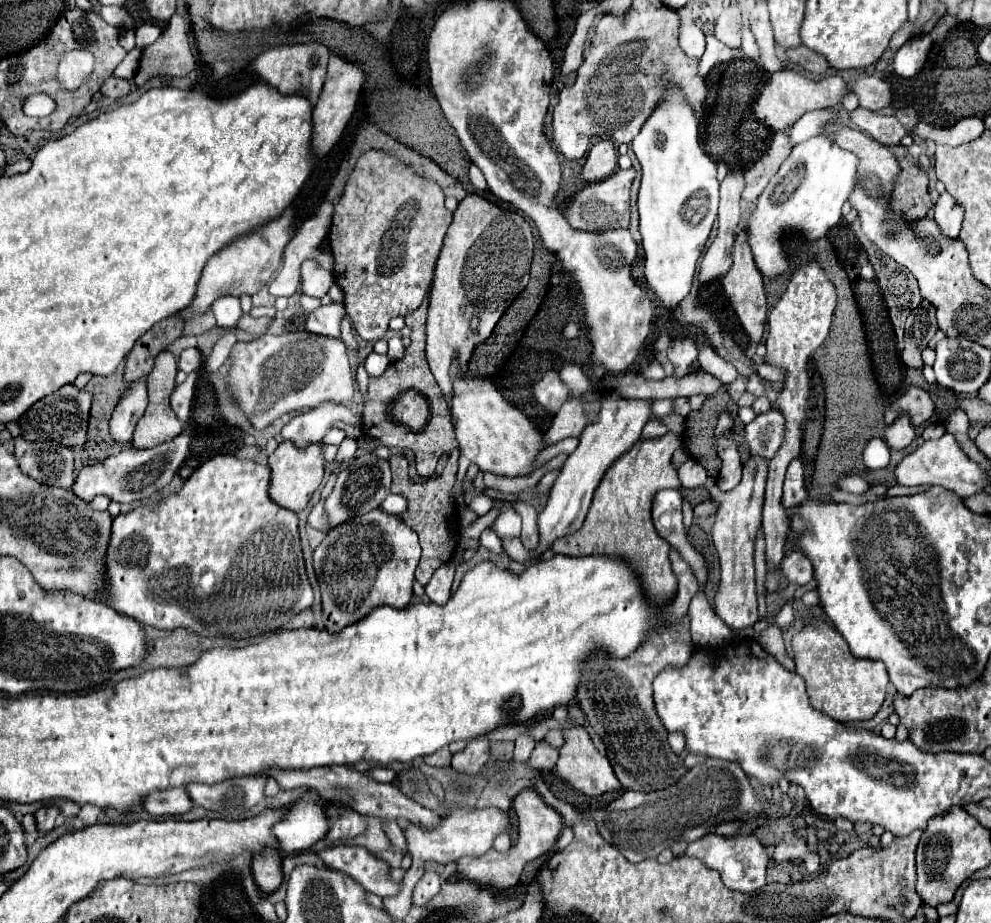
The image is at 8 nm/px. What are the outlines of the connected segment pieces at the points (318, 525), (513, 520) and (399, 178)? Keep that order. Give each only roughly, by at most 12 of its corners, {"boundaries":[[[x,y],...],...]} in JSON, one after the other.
{"boundaries":[[[317,503],[309,513],[308,523],[323,529],[325,515],[323,503]],[[497,501],[501,515],[493,523],[499,537],[519,537],[521,515],[505,501]],[[359,157],[329,243],[361,339],[425,299],[443,191]]]}

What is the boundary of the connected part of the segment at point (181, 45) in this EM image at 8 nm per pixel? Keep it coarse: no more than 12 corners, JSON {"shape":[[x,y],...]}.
{"shape":[[175,15],[143,51],[135,85],[195,69],[191,29]]}

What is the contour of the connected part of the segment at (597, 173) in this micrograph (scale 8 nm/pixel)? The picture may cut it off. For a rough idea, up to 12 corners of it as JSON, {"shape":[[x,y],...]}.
{"shape":[[595,141],[581,171],[583,181],[609,177],[619,153],[611,141]]}

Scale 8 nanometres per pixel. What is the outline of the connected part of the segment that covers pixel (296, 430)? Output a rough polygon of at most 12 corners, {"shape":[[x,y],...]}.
{"shape":[[323,403],[293,417],[283,437],[305,449],[337,421],[359,425],[347,407]]}

